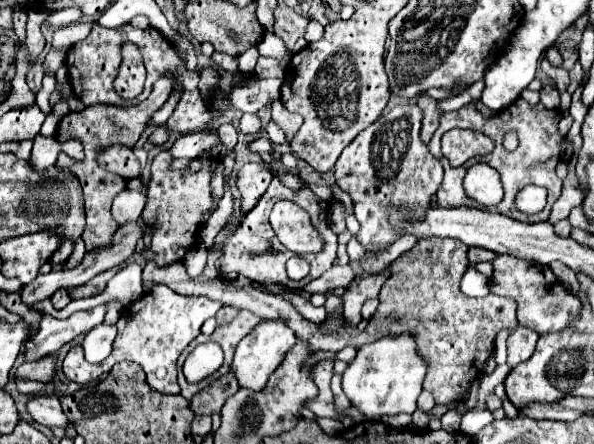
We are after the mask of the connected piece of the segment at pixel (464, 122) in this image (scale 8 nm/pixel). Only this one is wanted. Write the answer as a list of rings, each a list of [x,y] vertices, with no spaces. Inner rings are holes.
[[[523,98],[515,100],[507,110],[501,110],[495,118],[483,118],[481,112],[475,108],[475,104],[467,104],[455,112],[445,112],[441,118],[439,118],[439,128],[437,130],[451,130],[451,128],[467,128],[467,130],[479,130],[483,132],[485,136],[489,136],[493,142],[495,142],[495,148],[491,154],[483,156],[481,160],[485,160],[487,164],[491,164],[493,168],[499,170],[501,178],[503,178],[503,188],[505,188],[505,198],[499,206],[491,208],[499,214],[505,214],[509,218],[519,222],[525,222],[534,224],[538,222],[547,221],[547,214],[551,212],[551,206],[555,204],[555,200],[561,196],[561,178],[555,174],[555,166],[559,162],[559,142],[561,142],[561,136],[557,132],[557,124],[561,120],[561,112],[559,110],[547,110],[543,104],[537,104],[537,106],[531,106],[527,104]],[[509,130],[515,130],[517,132],[517,138],[519,138],[519,146],[513,150],[513,152],[507,152],[505,146],[503,146],[503,138]],[[527,184],[539,184],[539,186],[545,186],[549,190],[549,196],[547,196],[547,206],[543,212],[535,214],[535,216],[525,216],[525,214],[519,214],[513,206],[513,200],[515,200],[515,194],[527,186]]]

